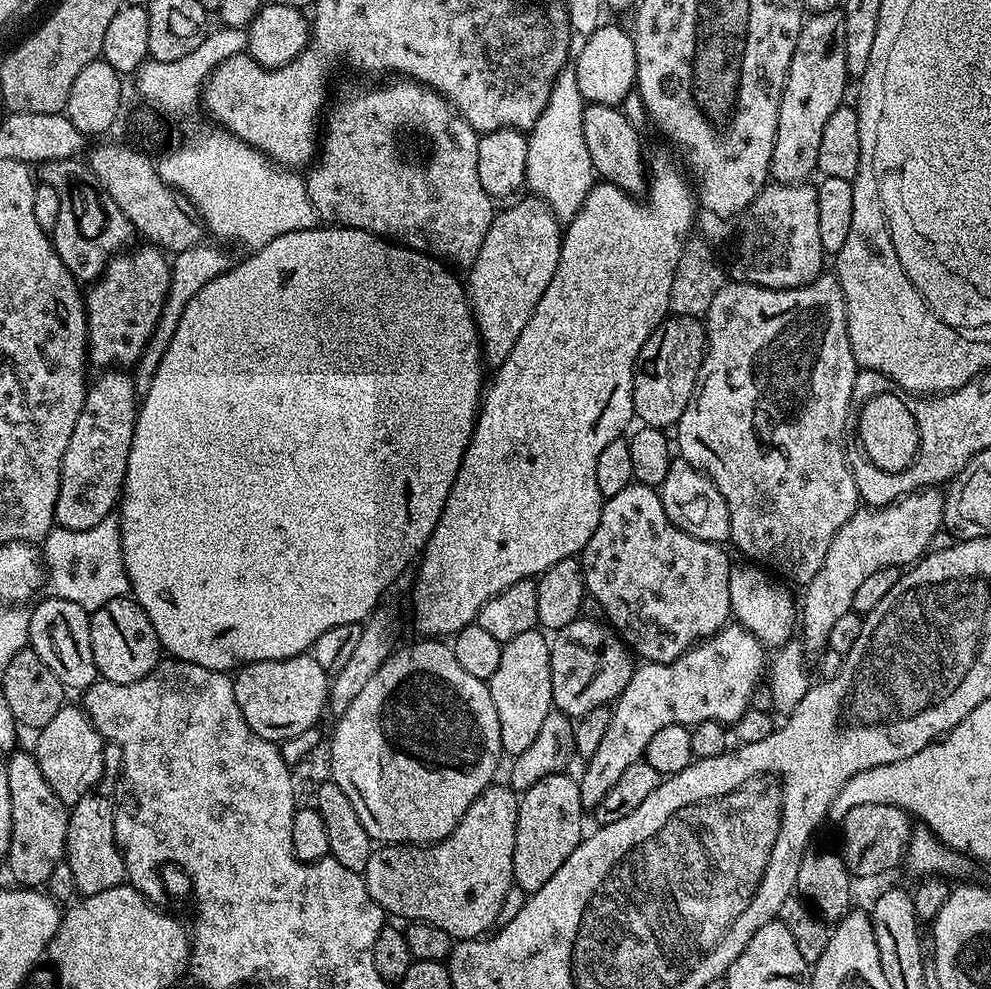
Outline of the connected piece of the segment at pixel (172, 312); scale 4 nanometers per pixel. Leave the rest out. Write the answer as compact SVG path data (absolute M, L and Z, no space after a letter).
M201 242L195 248L187 248L175 253L172 265L172 282L168 291L168 298L162 308L162 314L158 318L158 326L146 346L146 350L140 355L134 365L134 379L136 382L137 397L143 398L150 394L150 385L154 382L154 374L158 374L158 362L162 362L162 354L166 354L166 346L174 338L174 330L178 326L178 318L182 318L182 310L186 310L186 302L206 286L218 274L222 274L230 266L230 259L224 252L211 248L208 242Z

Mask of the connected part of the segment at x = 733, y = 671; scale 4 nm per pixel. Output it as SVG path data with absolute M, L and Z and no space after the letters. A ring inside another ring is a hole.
M732 622L721 628L719 632L707 636L699 644L689 648L676 660L665 664L641 663L632 674L629 684L614 701L610 727L606 729L606 734L598 745L598 751L594 753L594 758L586 761L583 765L584 773L578 776L585 809L595 810L598 802L602 802L602 798L606 798L607 792L614 786L614 782L618 782L622 773L633 762L643 757L650 738L654 738L654 734L658 734L658 730L675 724L689 726L701 724L707 720L716 720L722 725L732 726L735 720L742 719L744 711L749 711L752 696L765 679L766 660L764 664L764 655L766 655L766 649L763 644L758 642L758 638L754 638L754 634L750 634L739 624Z

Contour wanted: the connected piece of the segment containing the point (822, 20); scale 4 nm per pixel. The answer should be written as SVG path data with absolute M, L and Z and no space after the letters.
M829 10L809 15L798 34L798 46L794 46L794 58L790 58L790 70L780 99L770 173L775 183L798 184L817 171L822 126L826 126L826 118L845 103L844 91L848 84L843 13Z

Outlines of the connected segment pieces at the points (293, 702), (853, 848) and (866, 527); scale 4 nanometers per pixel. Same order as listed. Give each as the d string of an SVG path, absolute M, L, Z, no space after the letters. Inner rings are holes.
M311 654L291 656L285 660L256 660L253 664L243 665L235 673L232 685L234 686L234 702L238 702L238 710L242 710L242 718L246 718L246 726L254 730L267 740L283 742L298 738L304 730L310 730L321 723L320 715L325 715L328 703L328 673L314 662Z
M889 804L854 806L854 810L850 810L842 822L844 828L842 855L853 877L880 876L891 868L899 869L912 837L914 827L912 820L913 817L898 806Z
M939 487L919 488L881 508L861 506L834 534L822 570L803 589L802 643L805 653L819 654L828 647L830 630L842 614L852 611L854 590L874 570L911 566L933 547L932 539L942 532L944 492Z

